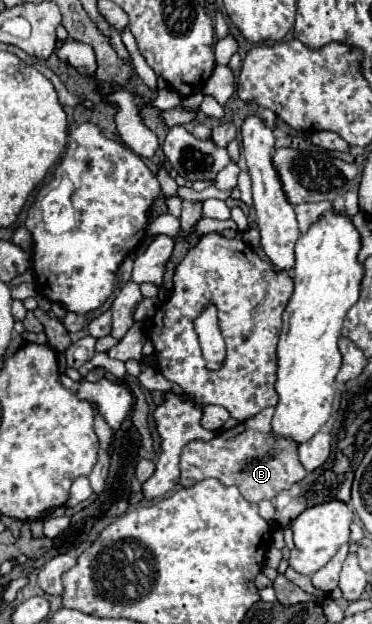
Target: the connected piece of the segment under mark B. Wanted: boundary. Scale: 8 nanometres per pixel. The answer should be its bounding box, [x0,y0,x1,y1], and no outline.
[181,408,305,502]

